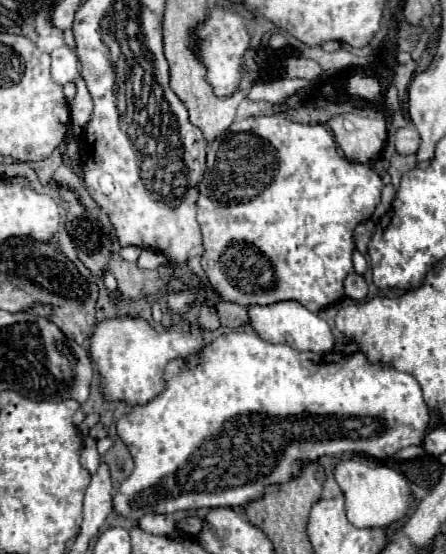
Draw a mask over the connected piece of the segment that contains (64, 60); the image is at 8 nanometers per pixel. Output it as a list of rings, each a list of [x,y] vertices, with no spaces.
[[[63,45],[51,51],[51,75],[59,85],[65,85],[79,75],[77,55],[73,49],[67,49],[67,45]]]

